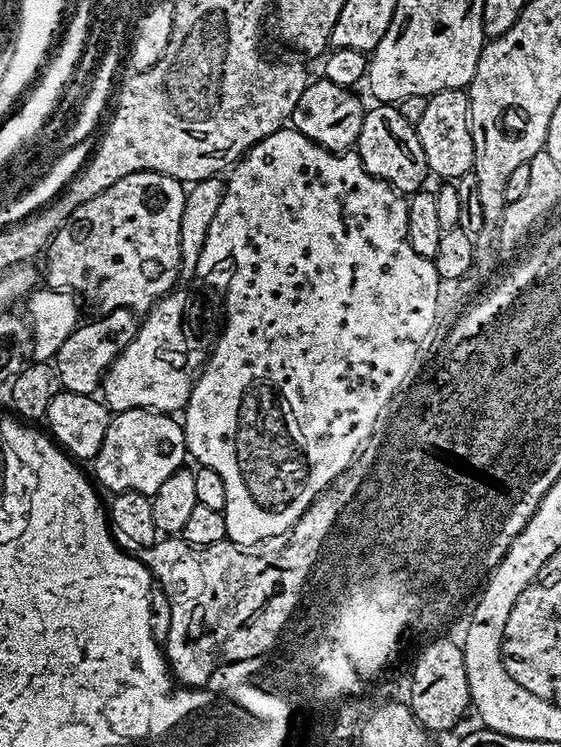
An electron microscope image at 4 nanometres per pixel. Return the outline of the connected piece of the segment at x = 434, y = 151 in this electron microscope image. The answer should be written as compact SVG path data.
M443 88L428 97L426 110L422 110L422 118L418 118L416 133L418 142L422 142L422 150L426 154L428 171L433 177L441 176L444 182L456 182L473 171L476 155L474 154L474 138L472 137L472 110L468 103L468 94L462 88Z

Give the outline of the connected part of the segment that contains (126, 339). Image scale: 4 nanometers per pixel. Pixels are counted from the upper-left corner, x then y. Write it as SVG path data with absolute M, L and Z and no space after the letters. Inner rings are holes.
M115 308L113 312L106 312L97 317L97 320L92 320L89 324L81 323L77 326L70 338L66 338L66 342L62 342L62 346L56 351L54 363L63 391L93 395L103 385L104 376L118 358L118 354L122 354L124 347L134 338L138 320L133 313Z

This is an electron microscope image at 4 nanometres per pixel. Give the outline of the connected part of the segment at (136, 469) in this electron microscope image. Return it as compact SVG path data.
M135 408L115 413L108 421L106 438L102 438L102 446L94 461L96 476L102 487L109 488L109 493L141 492L149 498L156 493L158 486L162 486L162 482L166 482L166 478L170 478L170 474L185 467L185 464L186 449L181 421L163 412L154 412L150 408Z

